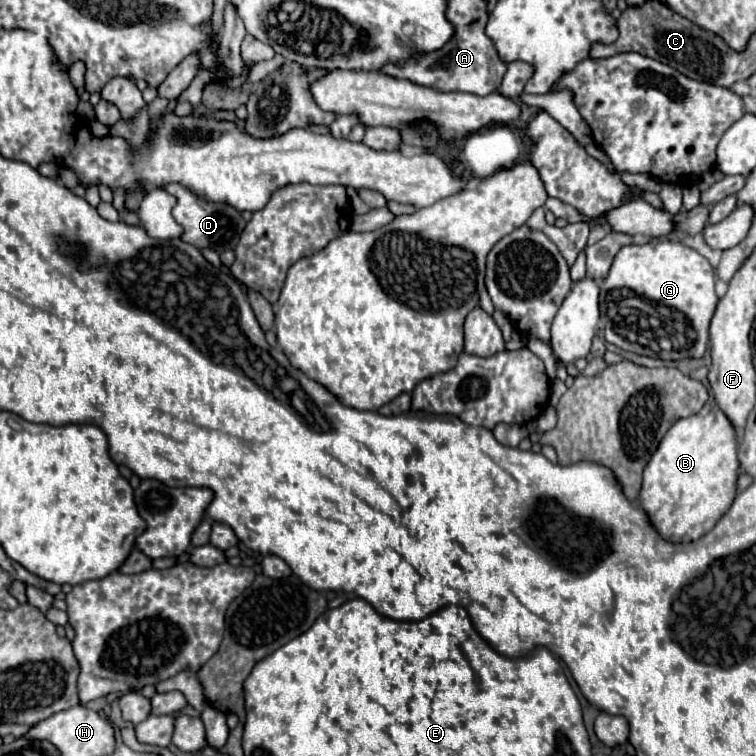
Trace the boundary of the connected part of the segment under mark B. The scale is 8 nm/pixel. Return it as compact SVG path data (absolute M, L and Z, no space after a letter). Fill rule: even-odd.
M713 408L707 416L693 414L669 428L645 466L641 506L665 540L691 542L707 534L729 510L737 496L737 478L737 430L719 408Z

